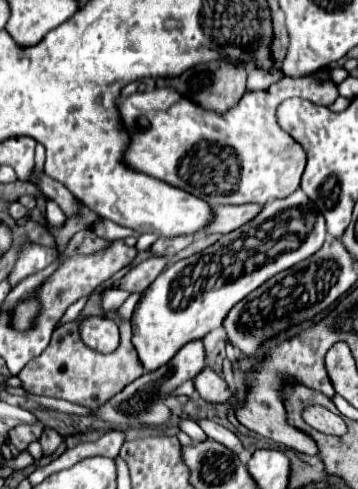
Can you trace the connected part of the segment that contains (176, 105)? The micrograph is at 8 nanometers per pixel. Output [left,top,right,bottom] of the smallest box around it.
[118,76,338,206]

